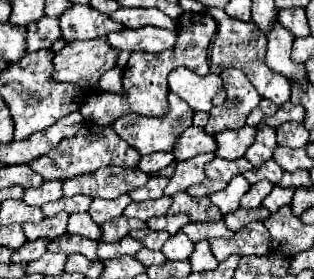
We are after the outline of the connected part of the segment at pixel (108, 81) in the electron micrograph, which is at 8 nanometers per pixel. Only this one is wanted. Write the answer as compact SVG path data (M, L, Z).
M114 66L112 70L104 72L98 78L98 90L110 92L110 94L118 94L118 96L126 98L126 90L122 88L122 70L118 66Z

